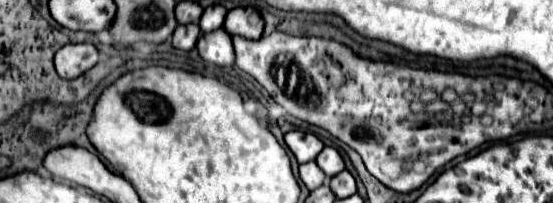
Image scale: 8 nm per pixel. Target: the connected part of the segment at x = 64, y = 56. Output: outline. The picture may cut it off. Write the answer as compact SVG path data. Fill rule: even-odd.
M67 44L55 54L55 70L63 80L73 80L97 64L93 44Z

